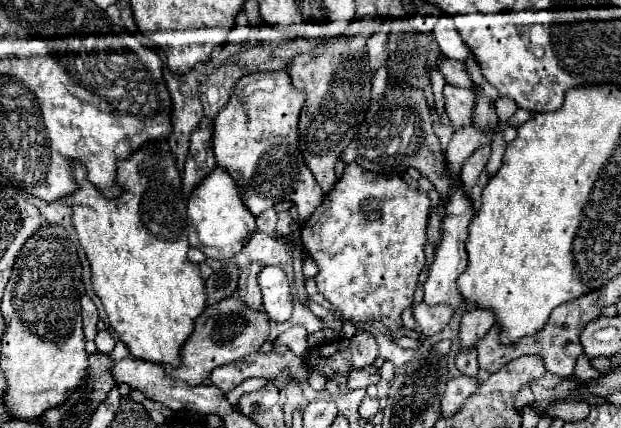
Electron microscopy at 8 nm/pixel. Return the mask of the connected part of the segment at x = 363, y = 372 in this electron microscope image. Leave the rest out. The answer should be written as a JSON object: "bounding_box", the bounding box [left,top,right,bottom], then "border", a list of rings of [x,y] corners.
{"bounding_box":[347,368,379,390],"border":[[[357,368],[355,372],[351,372],[351,376],[347,378],[347,384],[351,390],[357,390],[357,388],[367,388],[371,384],[377,384],[379,382],[379,376],[373,374],[371,370],[367,368]]]}

